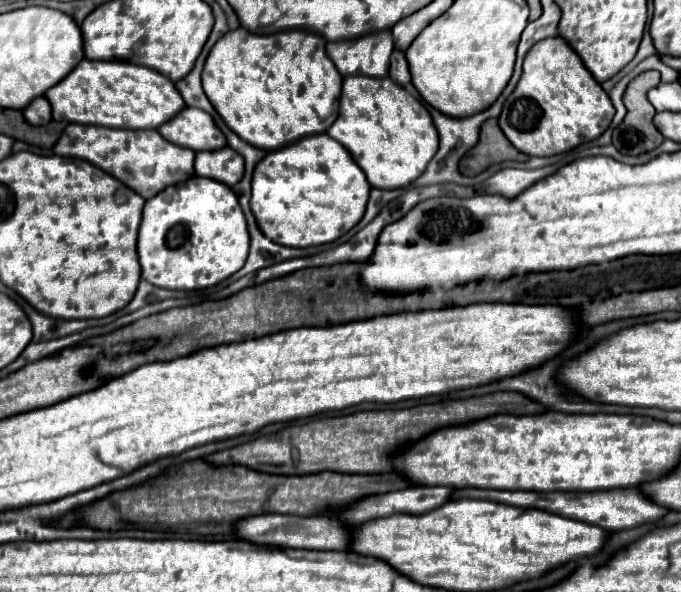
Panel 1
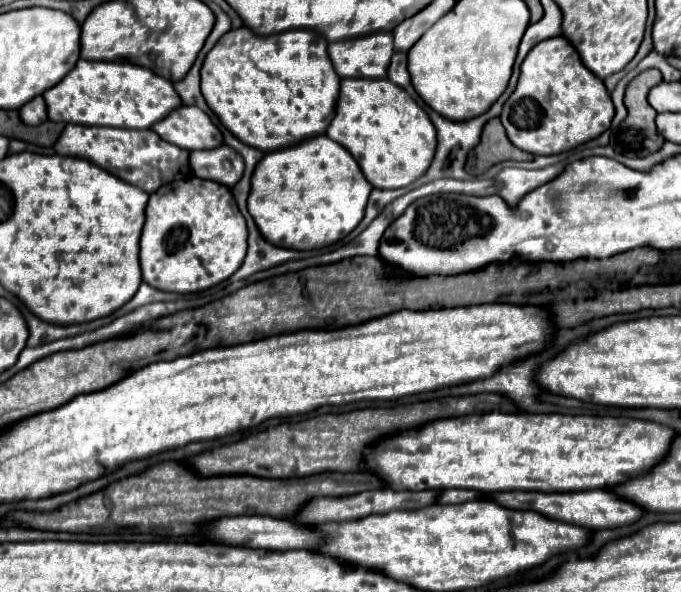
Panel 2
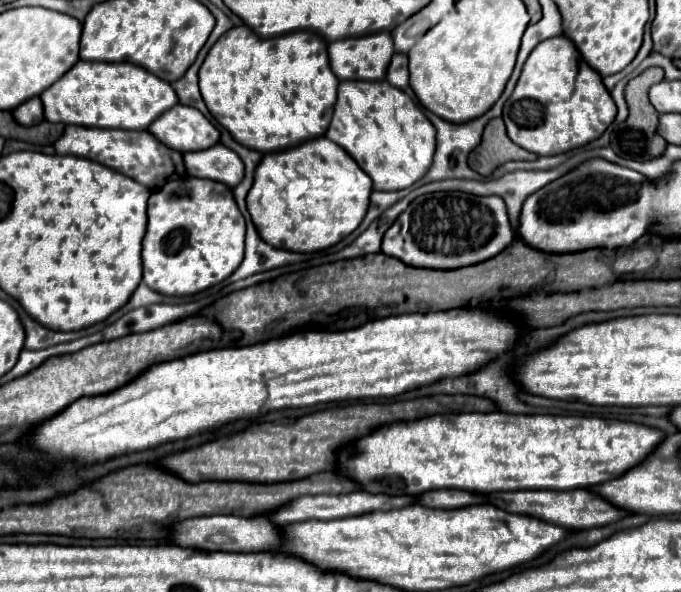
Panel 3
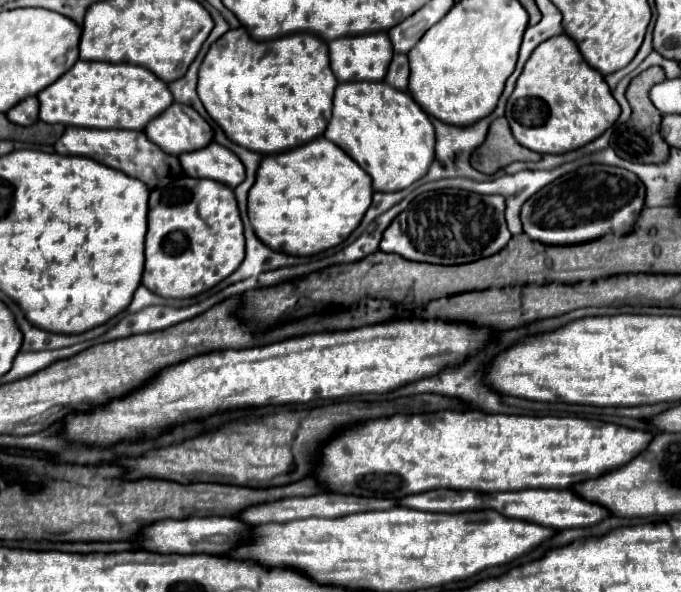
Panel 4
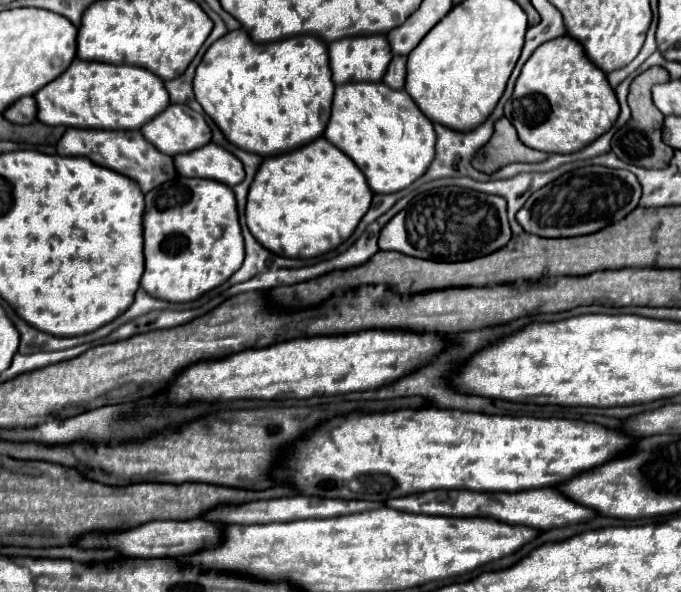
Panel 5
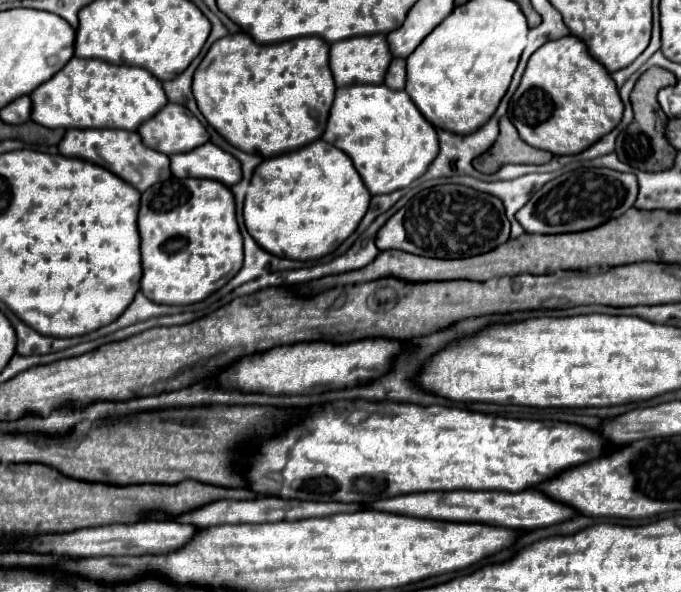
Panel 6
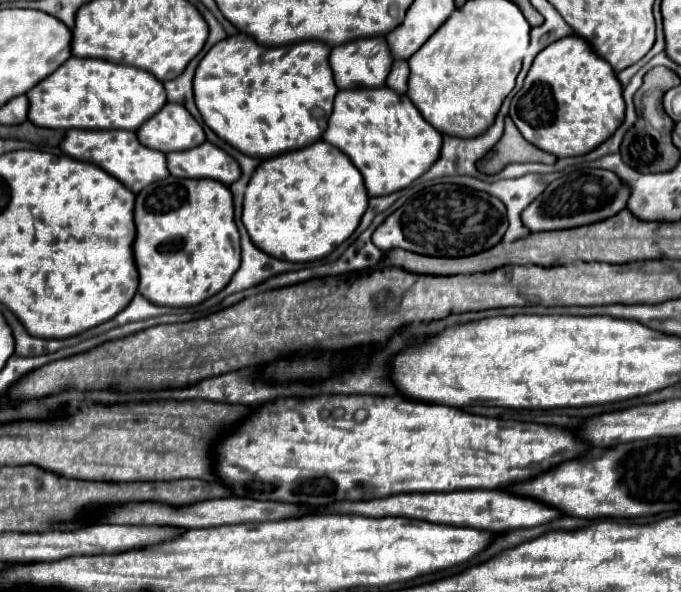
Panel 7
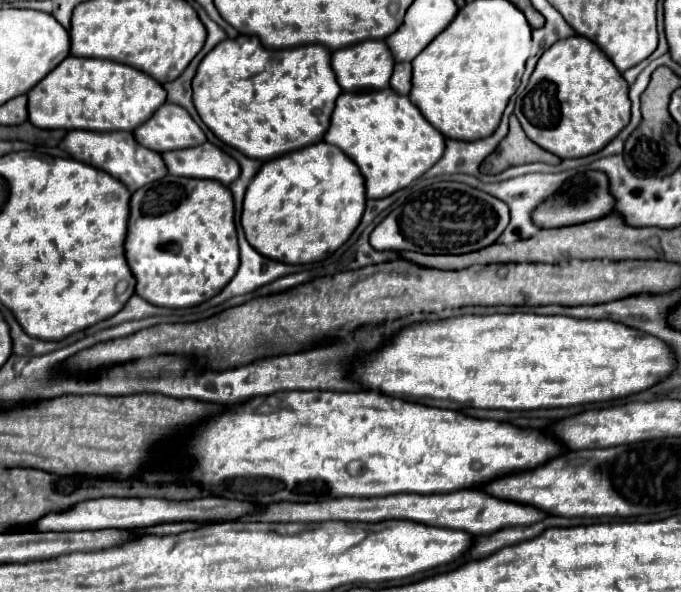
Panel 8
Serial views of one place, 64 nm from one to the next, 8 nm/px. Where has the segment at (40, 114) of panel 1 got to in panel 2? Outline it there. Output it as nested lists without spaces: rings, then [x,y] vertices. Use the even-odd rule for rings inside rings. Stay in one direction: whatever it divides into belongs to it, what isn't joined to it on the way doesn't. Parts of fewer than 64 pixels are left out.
[[[36,96],[36,100],[30,100],[28,104],[24,104],[24,108],[20,108],[18,114],[20,114],[20,120],[28,126],[38,126],[44,120],[48,120],[46,102],[42,96]]]

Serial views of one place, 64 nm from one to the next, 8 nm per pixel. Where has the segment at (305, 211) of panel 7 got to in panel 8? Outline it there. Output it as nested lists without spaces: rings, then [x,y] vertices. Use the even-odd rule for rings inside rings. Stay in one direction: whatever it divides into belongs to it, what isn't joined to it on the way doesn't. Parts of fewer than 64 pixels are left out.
[[[318,142],[262,164],[246,190],[242,228],[256,252],[286,264],[310,264],[326,258],[350,238],[364,206],[364,178],[356,164],[336,146]]]

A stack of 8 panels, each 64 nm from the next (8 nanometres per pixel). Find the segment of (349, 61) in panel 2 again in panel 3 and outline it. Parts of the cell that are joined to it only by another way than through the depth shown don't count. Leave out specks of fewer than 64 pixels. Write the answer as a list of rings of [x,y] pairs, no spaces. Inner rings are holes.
[[[390,32],[344,38],[328,44],[332,72],[338,80],[384,80],[394,44]]]

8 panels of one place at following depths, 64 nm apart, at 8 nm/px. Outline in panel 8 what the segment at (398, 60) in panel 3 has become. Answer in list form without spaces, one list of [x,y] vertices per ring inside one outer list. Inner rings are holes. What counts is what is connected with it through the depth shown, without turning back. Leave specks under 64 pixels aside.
[[[404,62],[404,64],[396,64],[394,66],[394,74],[390,78],[390,86],[400,92],[400,94],[408,94],[412,88],[412,64]]]

